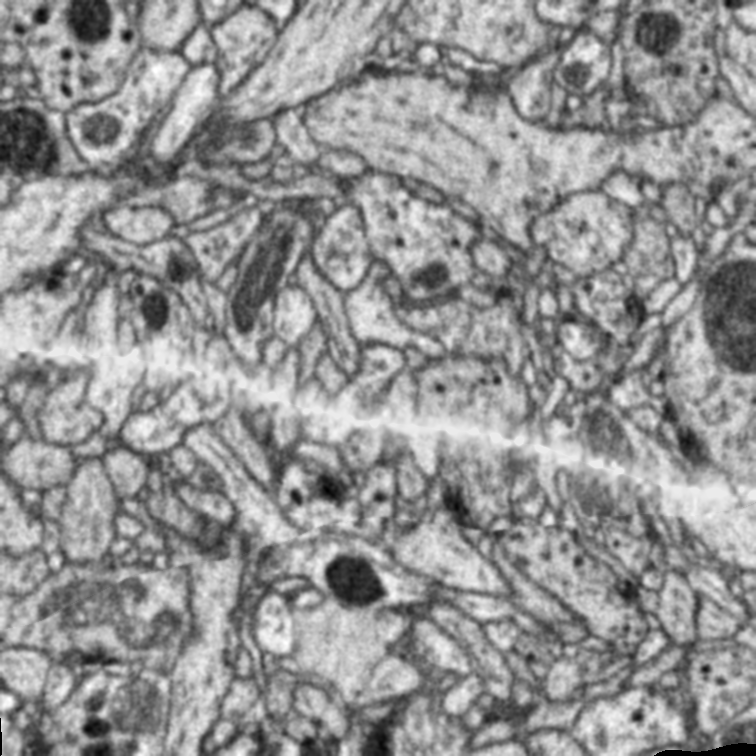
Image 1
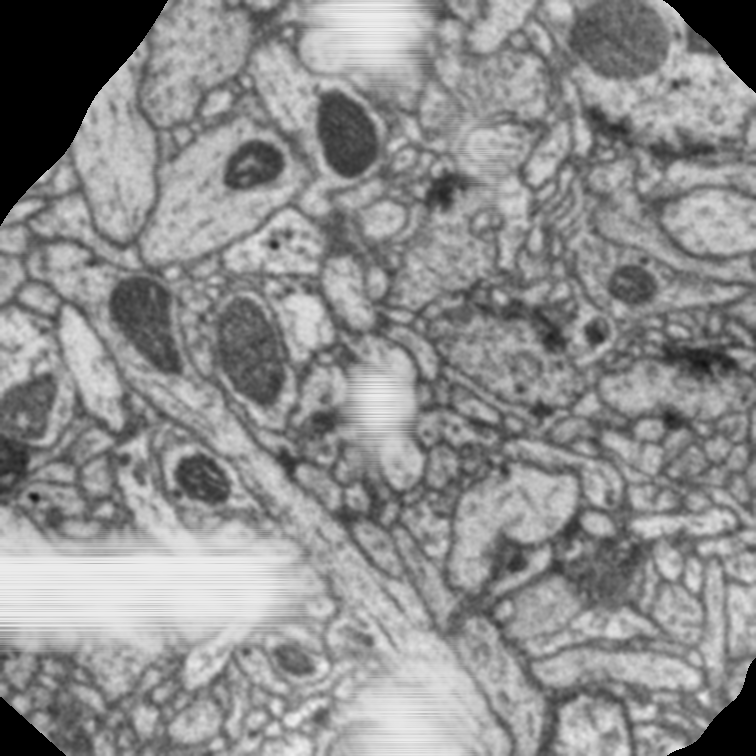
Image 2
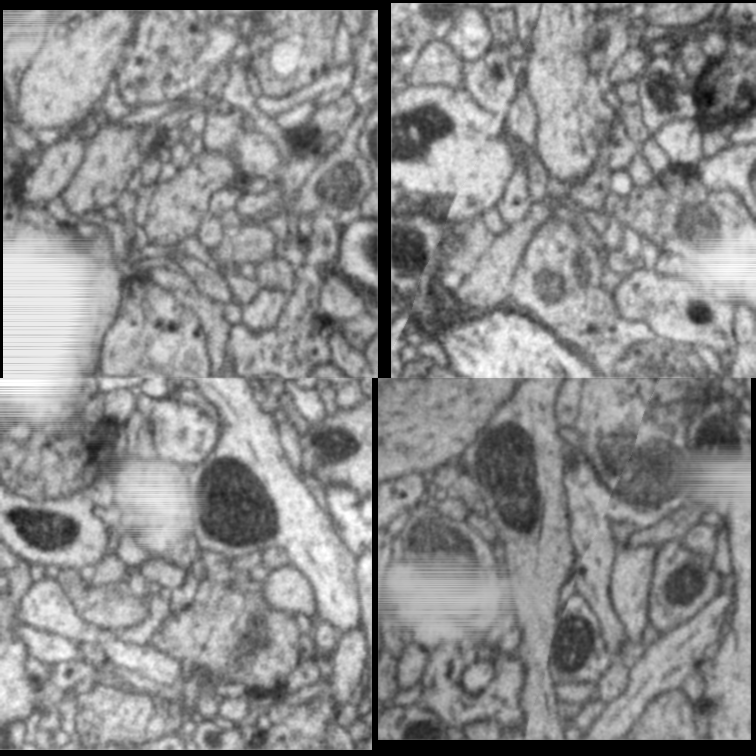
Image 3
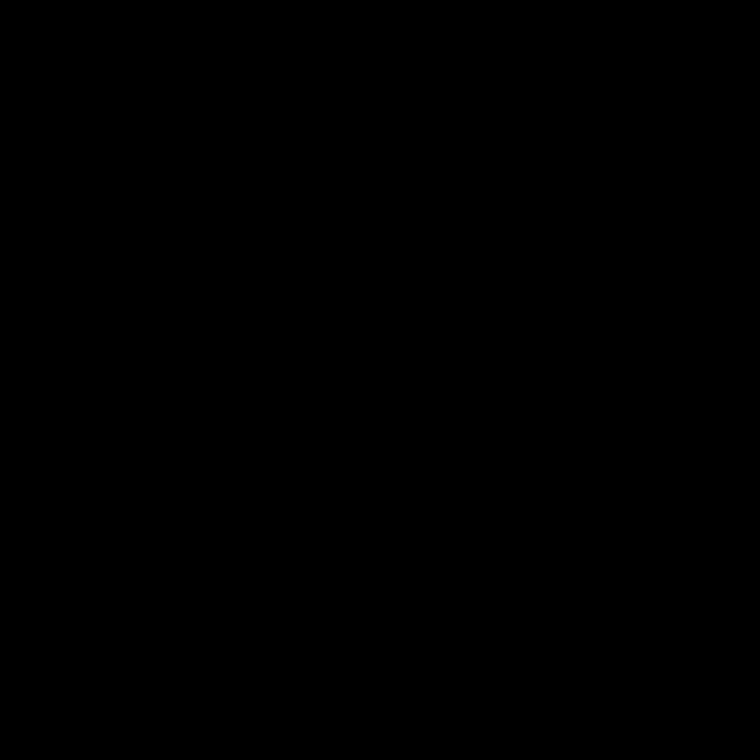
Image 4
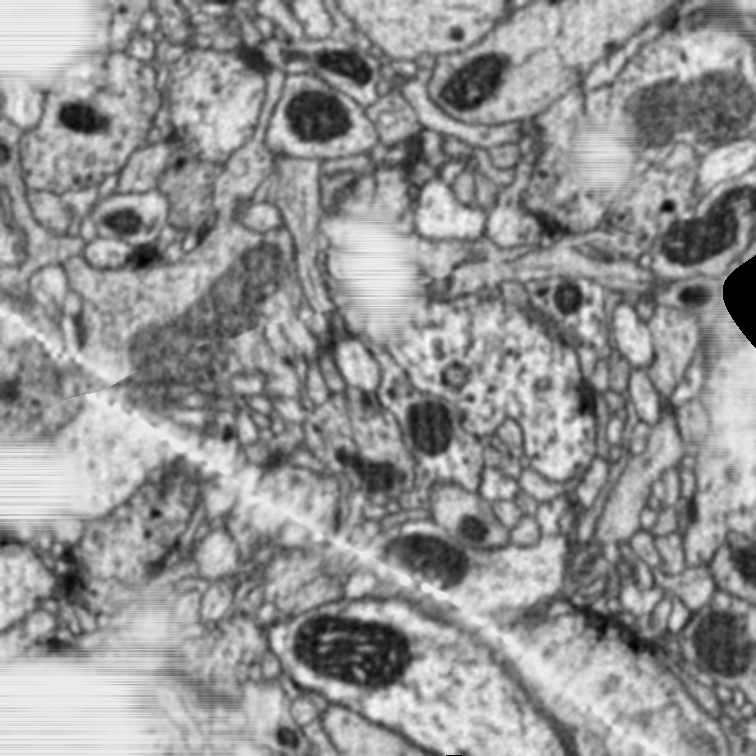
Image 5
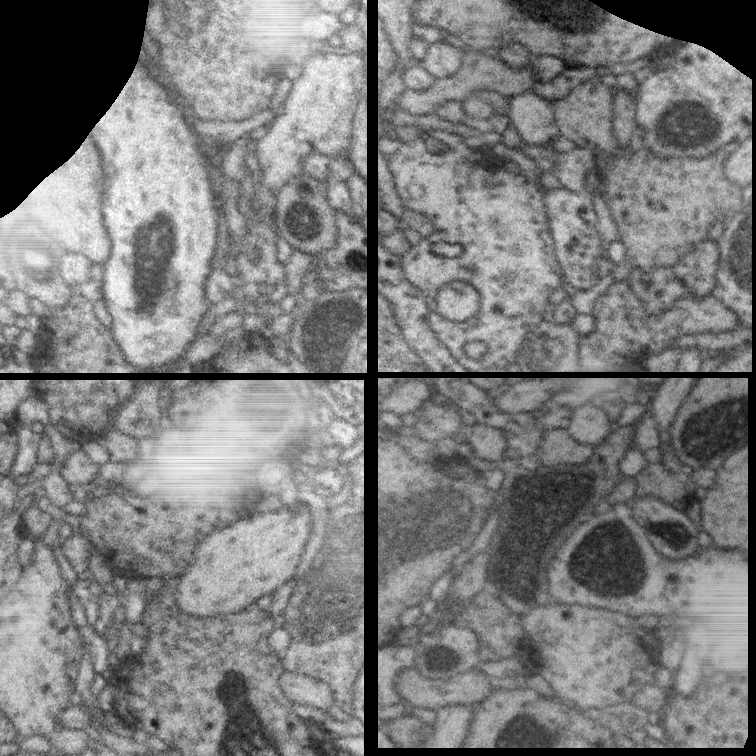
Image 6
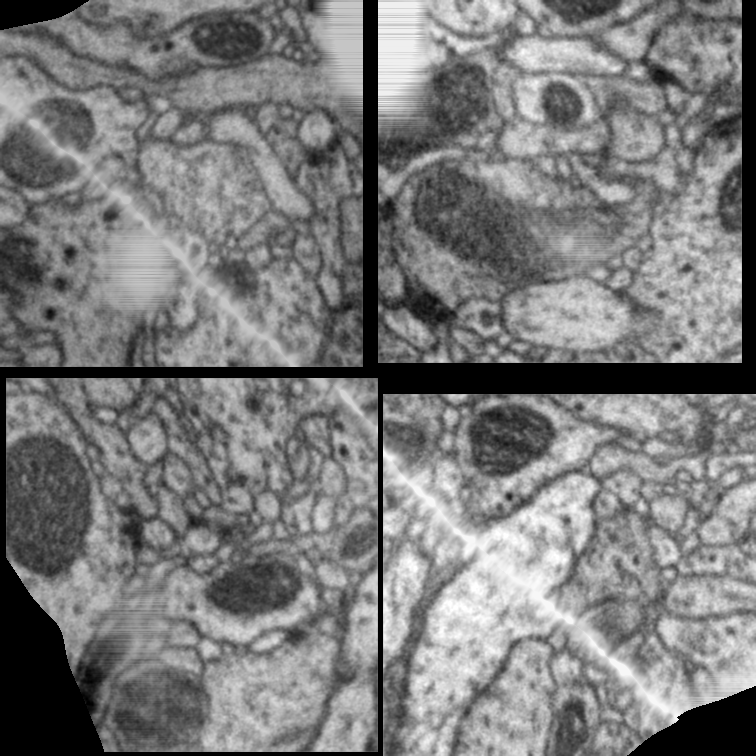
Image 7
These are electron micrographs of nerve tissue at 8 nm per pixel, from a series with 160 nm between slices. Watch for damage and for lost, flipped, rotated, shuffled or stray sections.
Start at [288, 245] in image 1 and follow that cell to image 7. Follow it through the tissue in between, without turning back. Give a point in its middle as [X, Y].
[316, 131]

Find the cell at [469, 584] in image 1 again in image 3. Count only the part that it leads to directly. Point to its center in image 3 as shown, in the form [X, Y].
[433, 141]

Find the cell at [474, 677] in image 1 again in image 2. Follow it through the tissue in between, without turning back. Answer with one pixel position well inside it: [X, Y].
[669, 557]

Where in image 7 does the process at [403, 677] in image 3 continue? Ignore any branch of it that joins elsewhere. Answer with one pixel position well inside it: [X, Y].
[400, 319]

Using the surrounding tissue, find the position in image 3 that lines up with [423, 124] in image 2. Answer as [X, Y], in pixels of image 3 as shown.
[172, 551]

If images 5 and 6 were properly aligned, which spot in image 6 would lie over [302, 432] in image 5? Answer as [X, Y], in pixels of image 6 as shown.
[324, 434]

